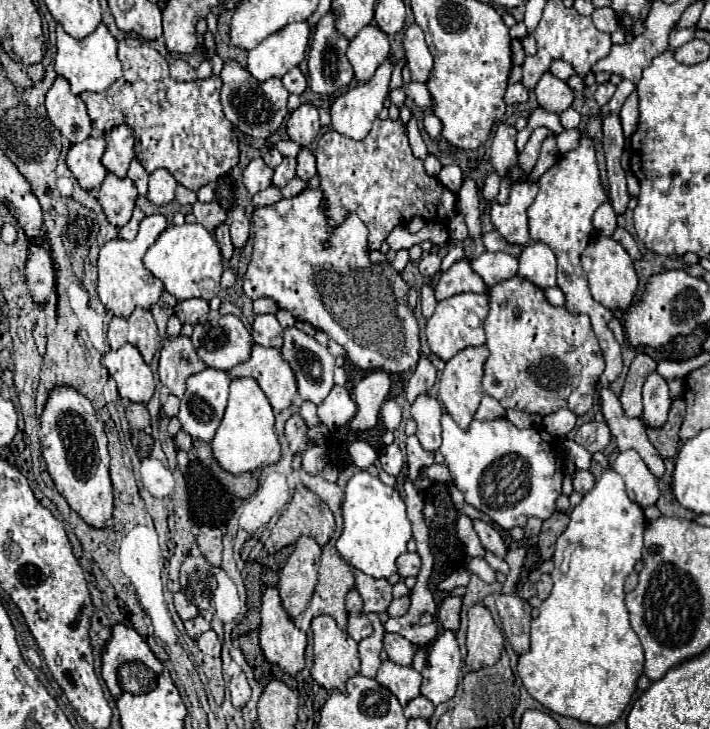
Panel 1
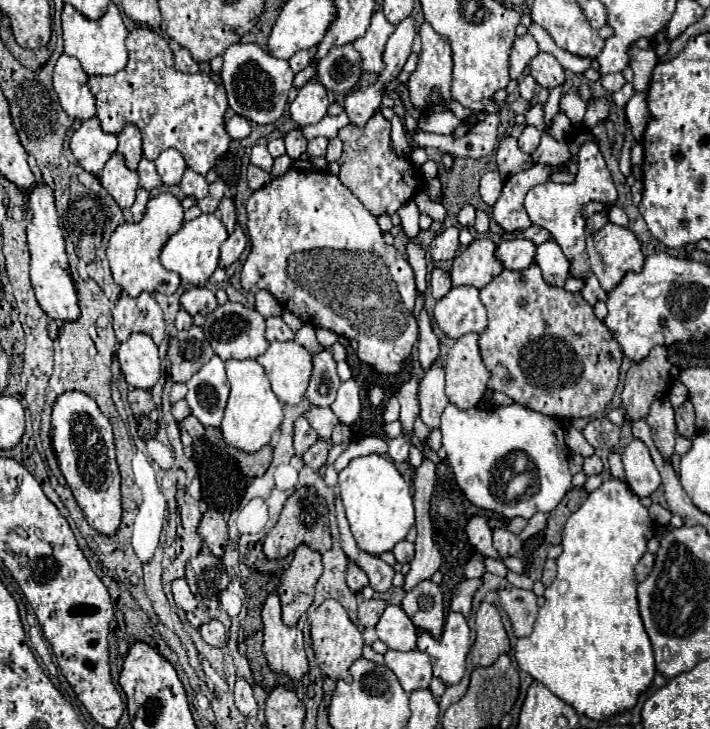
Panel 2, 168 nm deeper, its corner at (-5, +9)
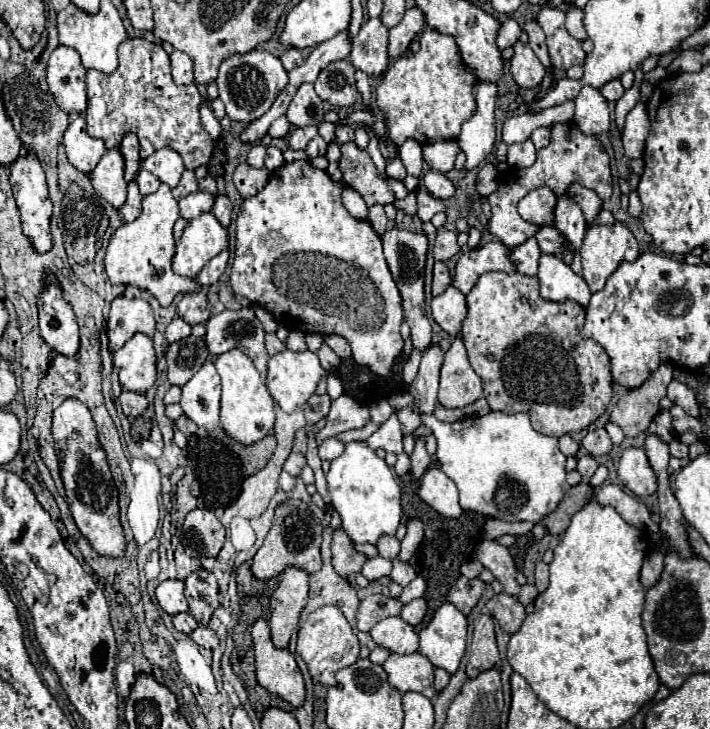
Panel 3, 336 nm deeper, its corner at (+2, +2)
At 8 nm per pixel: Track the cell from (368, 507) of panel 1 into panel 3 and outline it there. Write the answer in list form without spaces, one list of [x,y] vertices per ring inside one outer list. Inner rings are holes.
[[[365,442],[345,444],[345,452],[331,462],[327,484],[333,506],[341,514],[343,530],[353,544],[377,544],[383,534],[395,536],[401,524],[401,490],[385,460],[379,458]]]

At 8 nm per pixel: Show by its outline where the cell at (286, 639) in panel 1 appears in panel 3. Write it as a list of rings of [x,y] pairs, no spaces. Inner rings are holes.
[[[259,618],[253,624],[253,646],[255,646],[255,668],[257,682],[271,694],[281,696],[291,706],[301,706],[305,700],[305,684],[301,670],[287,648],[277,648],[271,642],[269,624]]]

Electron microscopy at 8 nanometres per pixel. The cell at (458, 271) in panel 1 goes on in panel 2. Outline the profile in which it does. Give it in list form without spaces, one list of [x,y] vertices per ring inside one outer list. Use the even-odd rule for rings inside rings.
[[[476,239],[454,257],[450,277],[454,287],[474,285],[482,289],[492,277],[500,275],[502,269],[504,265],[496,259],[496,243],[492,239]]]

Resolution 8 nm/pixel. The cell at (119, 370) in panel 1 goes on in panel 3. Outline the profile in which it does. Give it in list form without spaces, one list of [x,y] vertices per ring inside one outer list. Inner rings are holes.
[[[135,334],[113,356],[113,368],[125,390],[145,394],[155,384],[153,342],[145,334]]]

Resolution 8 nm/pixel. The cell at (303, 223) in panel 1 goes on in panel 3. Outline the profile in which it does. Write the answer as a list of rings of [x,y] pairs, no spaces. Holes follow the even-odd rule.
[[[295,160],[291,164],[283,164],[269,178],[267,186],[261,192],[257,192],[255,196],[243,200],[235,224],[237,224],[237,242],[235,242],[235,260],[233,260],[233,266],[231,266],[231,280],[229,282],[231,282],[231,288],[233,288],[233,292],[237,296],[243,296],[251,304],[267,308],[275,316],[275,320],[281,326],[285,326],[287,330],[301,330],[305,334],[321,334],[321,336],[327,336],[327,334],[343,336],[349,342],[351,352],[353,352],[353,360],[359,366],[367,366],[377,376],[389,376],[391,374],[391,366],[393,366],[395,358],[403,350],[403,338],[401,338],[401,332],[399,332],[399,326],[403,322],[401,294],[399,294],[399,288],[397,288],[397,284],[395,284],[395,280],[393,280],[393,276],[389,272],[387,262],[385,262],[383,248],[381,248],[381,238],[377,236],[377,232],[371,228],[371,224],[367,220],[357,220],[347,212],[347,208],[343,206],[343,200],[341,200],[339,182],[333,182],[327,176],[327,172],[313,168],[307,160],[305,162]]]

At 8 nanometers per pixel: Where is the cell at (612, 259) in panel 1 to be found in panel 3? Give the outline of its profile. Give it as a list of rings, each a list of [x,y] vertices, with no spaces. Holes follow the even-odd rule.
[[[615,222],[613,226],[591,226],[585,234],[583,246],[581,246],[581,262],[583,262],[583,278],[589,286],[591,292],[599,292],[605,288],[607,278],[619,268],[619,264],[623,260],[627,262],[635,262],[639,258],[639,244],[635,240],[635,236],[629,232],[629,228],[625,228],[625,224]]]

